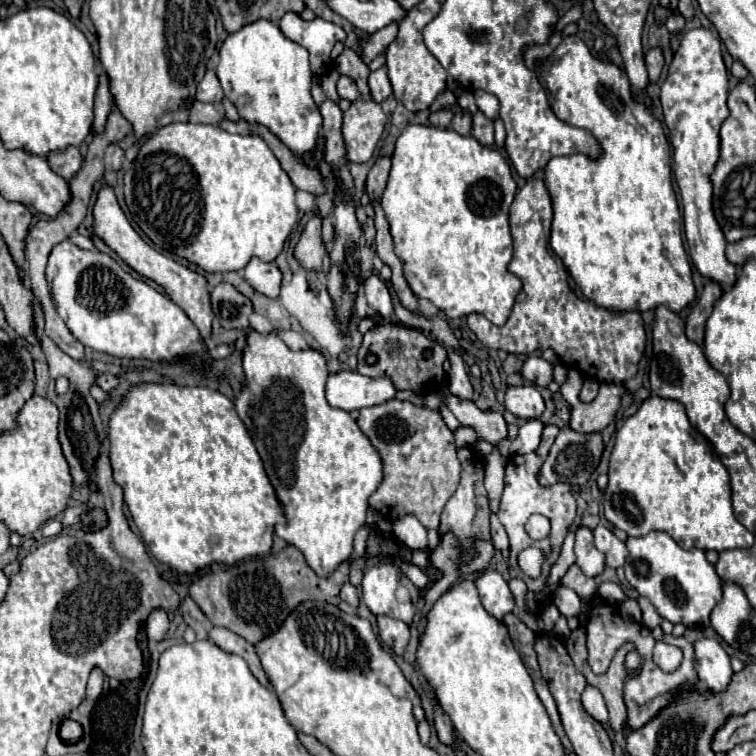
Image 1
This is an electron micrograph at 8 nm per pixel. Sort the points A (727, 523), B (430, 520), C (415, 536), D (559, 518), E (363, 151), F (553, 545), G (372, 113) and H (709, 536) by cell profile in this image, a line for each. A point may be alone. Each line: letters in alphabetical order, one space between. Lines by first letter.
A H
B
C
D F
E G

